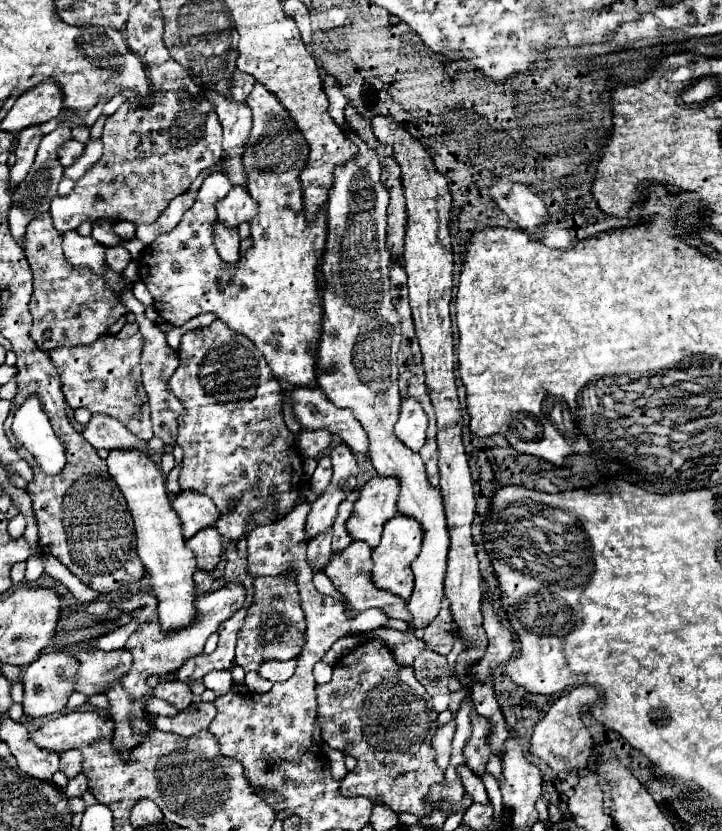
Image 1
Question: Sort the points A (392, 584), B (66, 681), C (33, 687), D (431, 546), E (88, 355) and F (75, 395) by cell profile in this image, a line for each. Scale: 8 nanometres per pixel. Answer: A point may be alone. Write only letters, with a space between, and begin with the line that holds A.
A
B C
D
E F

